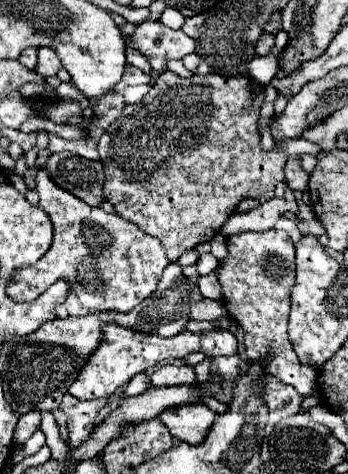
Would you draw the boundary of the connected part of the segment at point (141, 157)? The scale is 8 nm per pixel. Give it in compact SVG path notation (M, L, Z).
M163 71L145 95L145 101L127 105L99 139L99 155L105 167L105 201L115 207L119 217L137 225L147 235L157 237L169 261L177 261L183 251L211 241L243 199L265 203L273 197L275 185L283 181L285 161L293 153L319 153L319 147L303 137L283 139L283 143L275 143L271 151L263 151L257 131L263 97L263 85L249 75L225 77L209 73L201 77L195 73L183 79L171 71Z

